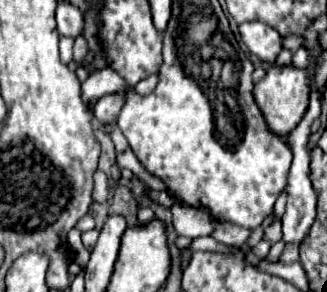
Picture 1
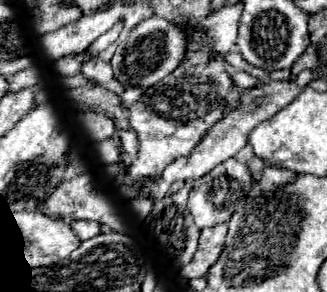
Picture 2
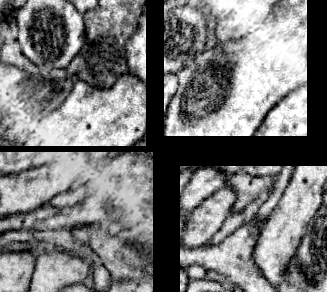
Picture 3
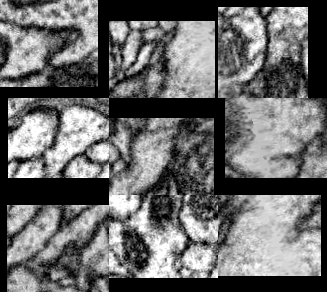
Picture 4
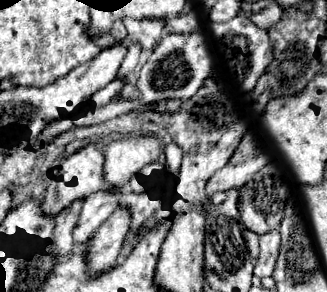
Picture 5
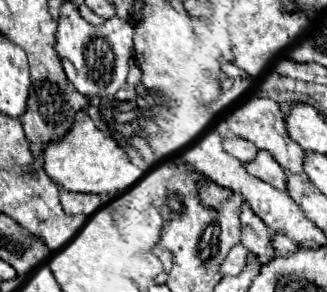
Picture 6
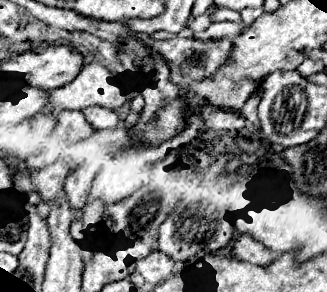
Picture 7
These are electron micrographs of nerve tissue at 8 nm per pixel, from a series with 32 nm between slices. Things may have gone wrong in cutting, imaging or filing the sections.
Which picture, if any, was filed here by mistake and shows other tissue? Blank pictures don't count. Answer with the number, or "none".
1

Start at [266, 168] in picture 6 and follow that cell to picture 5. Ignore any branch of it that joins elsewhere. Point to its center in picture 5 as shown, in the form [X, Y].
[142, 207]

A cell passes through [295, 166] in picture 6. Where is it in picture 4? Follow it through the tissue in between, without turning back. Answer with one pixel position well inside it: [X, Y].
[79, 128]

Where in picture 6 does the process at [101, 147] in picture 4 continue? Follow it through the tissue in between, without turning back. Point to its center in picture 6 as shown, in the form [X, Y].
[243, 151]

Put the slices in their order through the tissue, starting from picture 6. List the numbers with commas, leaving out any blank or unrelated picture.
6, 4, 7, 3, 5, 2

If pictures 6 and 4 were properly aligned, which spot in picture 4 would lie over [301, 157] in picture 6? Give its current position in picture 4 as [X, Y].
[40, 165]

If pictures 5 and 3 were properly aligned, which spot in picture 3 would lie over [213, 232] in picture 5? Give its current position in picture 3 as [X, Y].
[316, 232]

